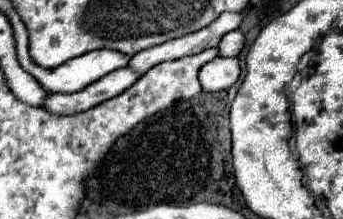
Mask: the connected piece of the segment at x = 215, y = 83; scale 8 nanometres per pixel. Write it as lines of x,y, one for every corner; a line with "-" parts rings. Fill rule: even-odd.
213,58
199,70
199,80
205,92
221,92
235,84
239,78
239,60
237,58

